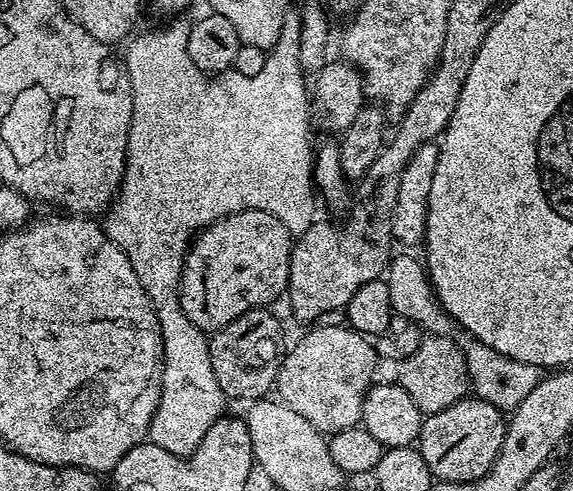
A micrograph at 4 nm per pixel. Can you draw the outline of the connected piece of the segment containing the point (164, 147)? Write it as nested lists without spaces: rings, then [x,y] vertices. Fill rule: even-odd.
[[[172,19],[175,20],[168,27],[136,34],[126,44],[125,78],[131,82],[133,93],[127,164],[123,184],[119,186],[115,202],[107,208],[107,220],[102,220],[101,226],[109,241],[129,257],[133,273],[137,273],[145,297],[149,297],[163,342],[161,397],[147,430],[147,439],[161,449],[169,449],[169,453],[186,457],[195,452],[205,433],[225,415],[225,396],[221,385],[217,385],[217,373],[213,373],[208,336],[185,317],[179,301],[179,282],[188,247],[203,228],[238,211],[269,213],[277,217],[293,237],[305,233],[305,229],[316,222],[317,215],[313,194],[313,146],[307,140],[309,87],[303,84],[304,72],[295,71],[295,31],[281,31],[277,37],[279,47],[273,44],[266,52],[267,64],[254,77],[245,77],[233,69],[208,74],[189,61],[188,20]]]

